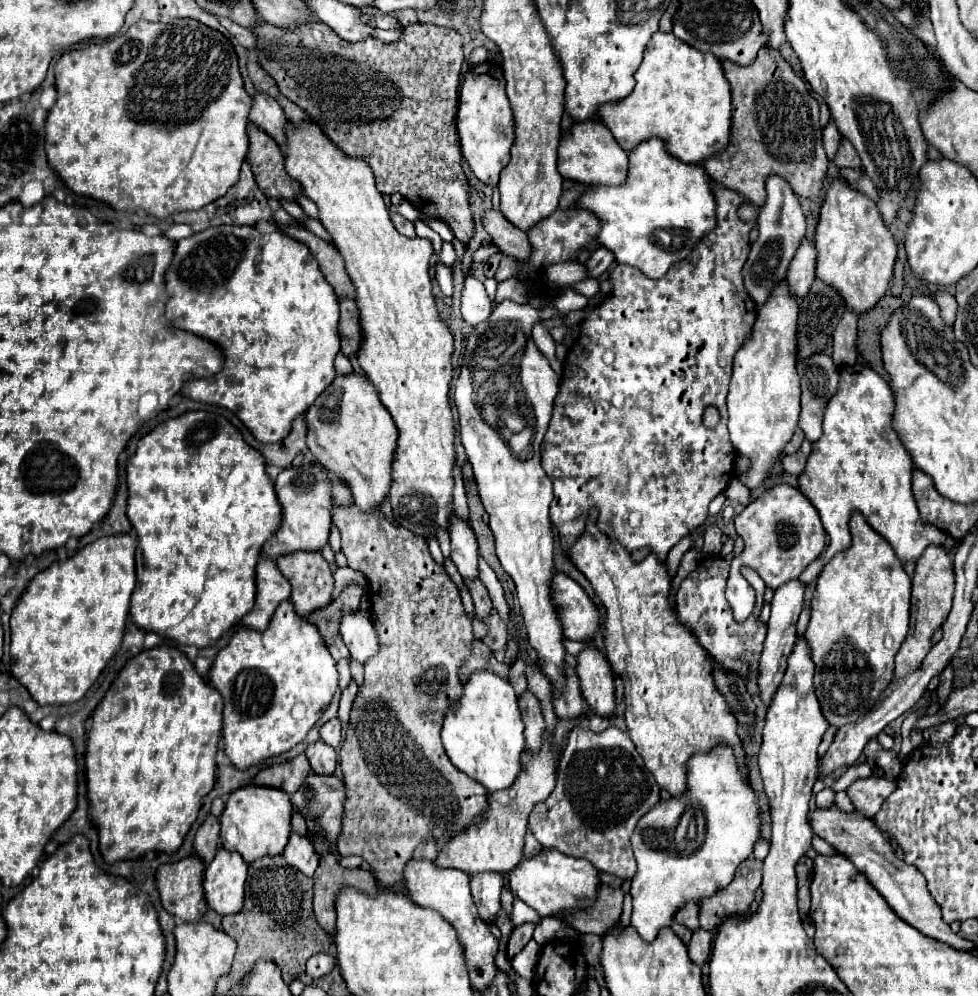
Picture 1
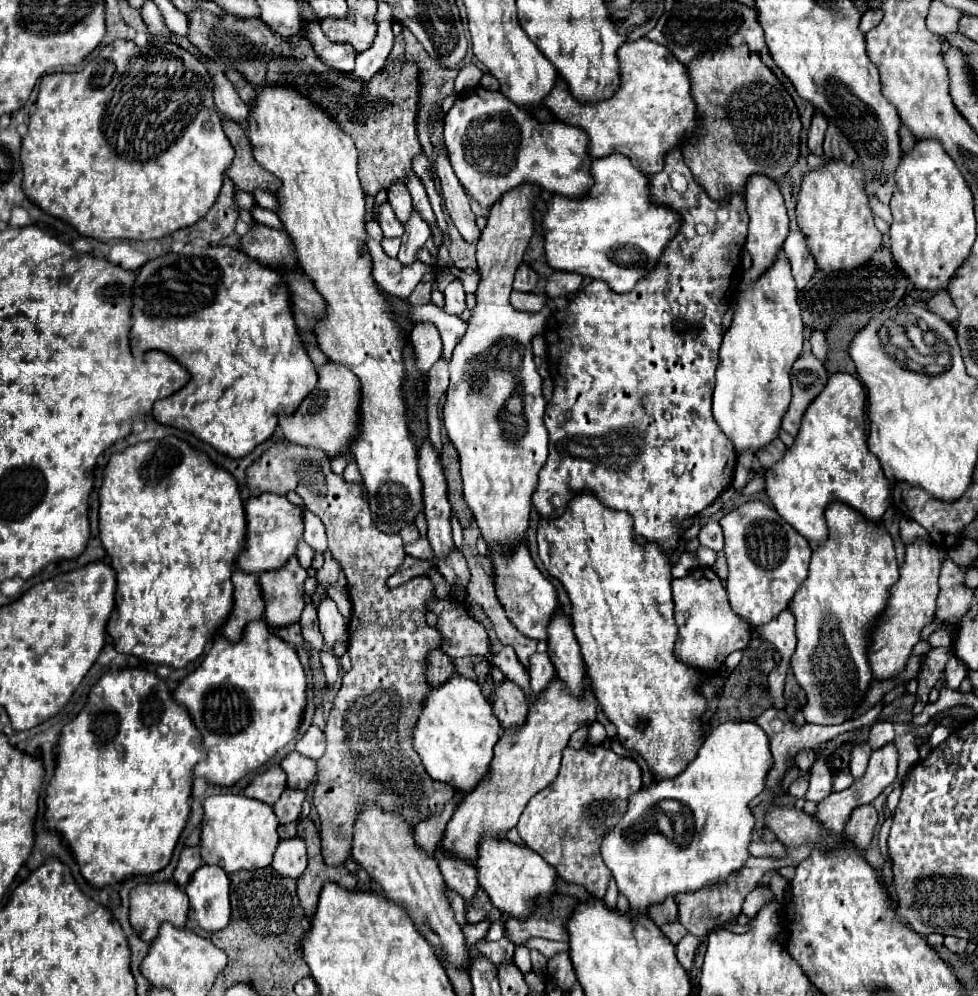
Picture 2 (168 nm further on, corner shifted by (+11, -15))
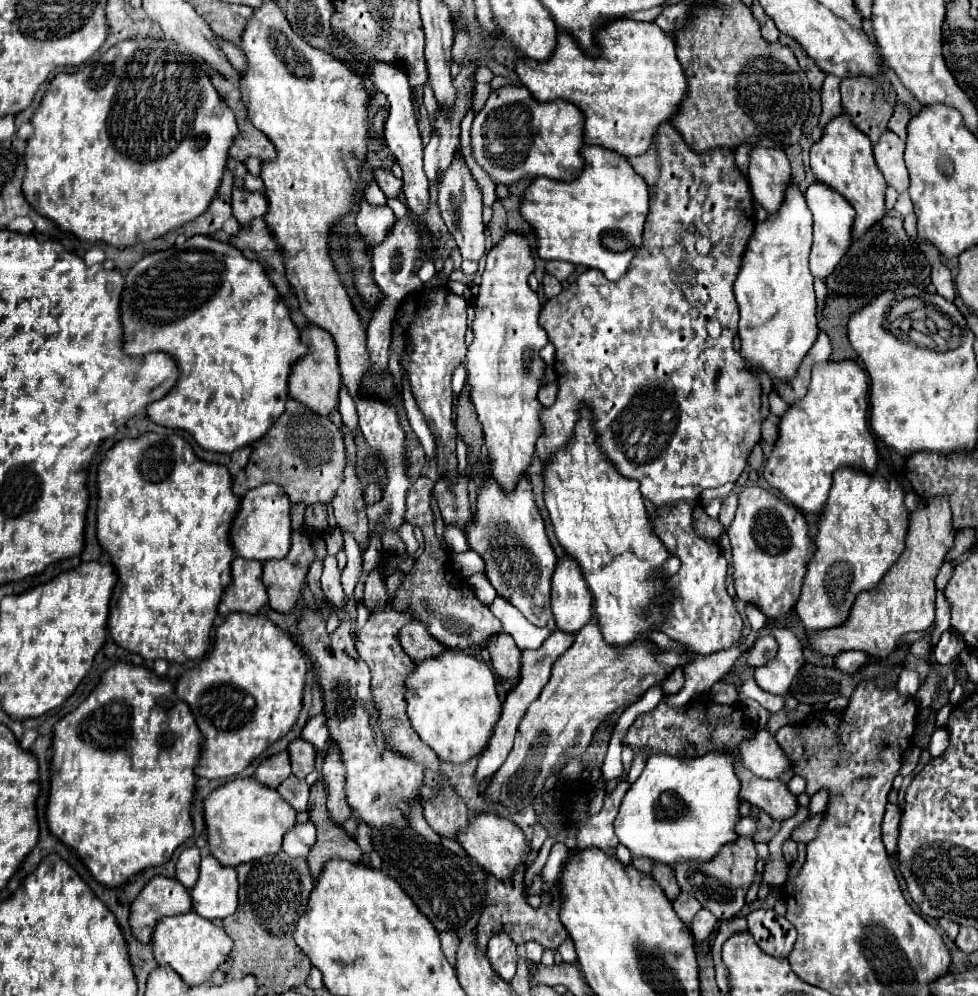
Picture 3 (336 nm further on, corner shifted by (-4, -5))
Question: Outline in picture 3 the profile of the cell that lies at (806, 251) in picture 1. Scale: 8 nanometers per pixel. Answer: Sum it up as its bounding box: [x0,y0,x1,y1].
[806,181,854,277]

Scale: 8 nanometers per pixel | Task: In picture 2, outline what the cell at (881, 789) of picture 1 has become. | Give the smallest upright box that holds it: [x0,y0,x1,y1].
[845,803,879,851]

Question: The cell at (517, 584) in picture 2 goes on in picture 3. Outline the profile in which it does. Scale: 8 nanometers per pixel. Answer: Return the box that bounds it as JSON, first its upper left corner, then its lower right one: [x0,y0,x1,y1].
[464,461,556,627]

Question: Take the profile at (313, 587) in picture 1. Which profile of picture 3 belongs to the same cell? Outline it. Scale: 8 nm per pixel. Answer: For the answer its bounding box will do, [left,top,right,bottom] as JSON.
[262,529,314,613]

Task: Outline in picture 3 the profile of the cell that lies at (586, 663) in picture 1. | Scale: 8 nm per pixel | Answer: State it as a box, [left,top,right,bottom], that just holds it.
[552,557,592,633]

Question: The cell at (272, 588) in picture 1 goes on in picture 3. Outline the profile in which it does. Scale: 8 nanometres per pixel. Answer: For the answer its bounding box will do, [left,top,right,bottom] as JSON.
[218,557,268,617]

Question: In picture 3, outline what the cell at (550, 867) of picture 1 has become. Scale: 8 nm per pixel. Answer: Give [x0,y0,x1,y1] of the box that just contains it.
[458,813,530,881]

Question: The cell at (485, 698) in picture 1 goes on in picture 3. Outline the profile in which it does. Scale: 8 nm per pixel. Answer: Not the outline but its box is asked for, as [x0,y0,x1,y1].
[404,649,502,765]

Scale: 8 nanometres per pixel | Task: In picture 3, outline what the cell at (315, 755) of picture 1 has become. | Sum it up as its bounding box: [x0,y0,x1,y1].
[288,739,316,779]

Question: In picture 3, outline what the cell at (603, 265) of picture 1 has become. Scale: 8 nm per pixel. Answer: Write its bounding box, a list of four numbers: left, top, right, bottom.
[546,261,574,281]

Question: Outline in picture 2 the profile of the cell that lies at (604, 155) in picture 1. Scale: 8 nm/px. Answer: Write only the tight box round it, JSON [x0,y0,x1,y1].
[445,85,593,207]

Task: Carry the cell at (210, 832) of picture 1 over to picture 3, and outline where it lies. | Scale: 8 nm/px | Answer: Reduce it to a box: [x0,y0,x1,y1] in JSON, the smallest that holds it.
[176,847,200,891]

